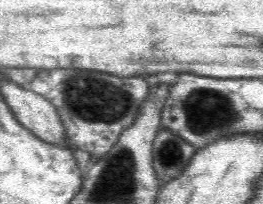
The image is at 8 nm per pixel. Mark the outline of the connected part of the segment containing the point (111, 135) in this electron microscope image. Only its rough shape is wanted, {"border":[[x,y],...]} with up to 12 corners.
{"border":[[40,71],[27,89],[57,111],[72,148],[104,156],[152,81]]}

